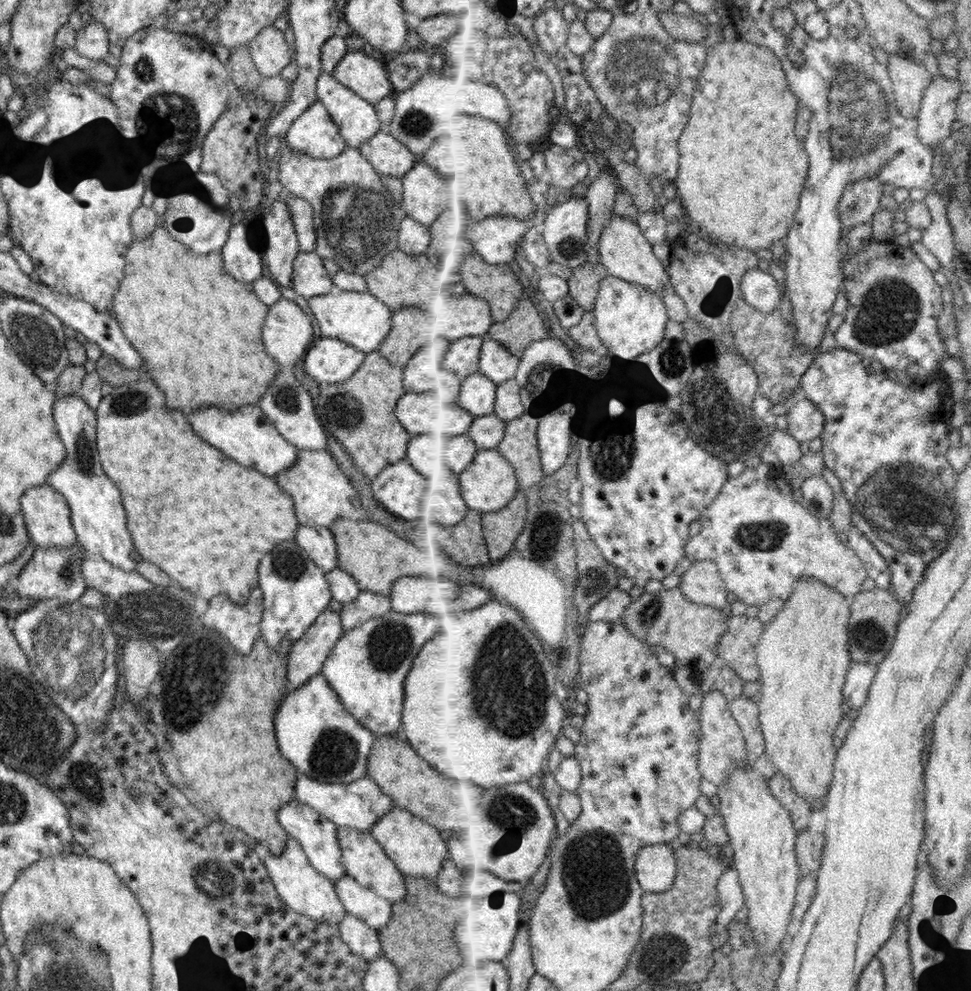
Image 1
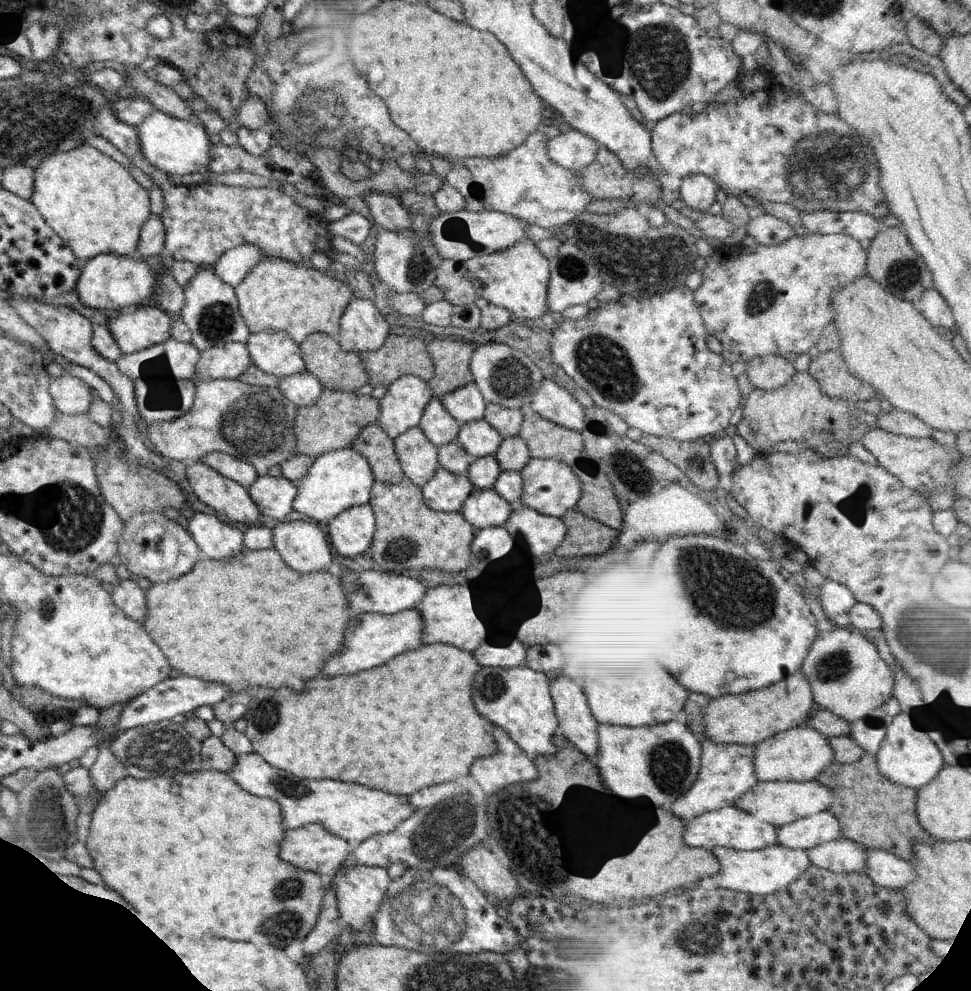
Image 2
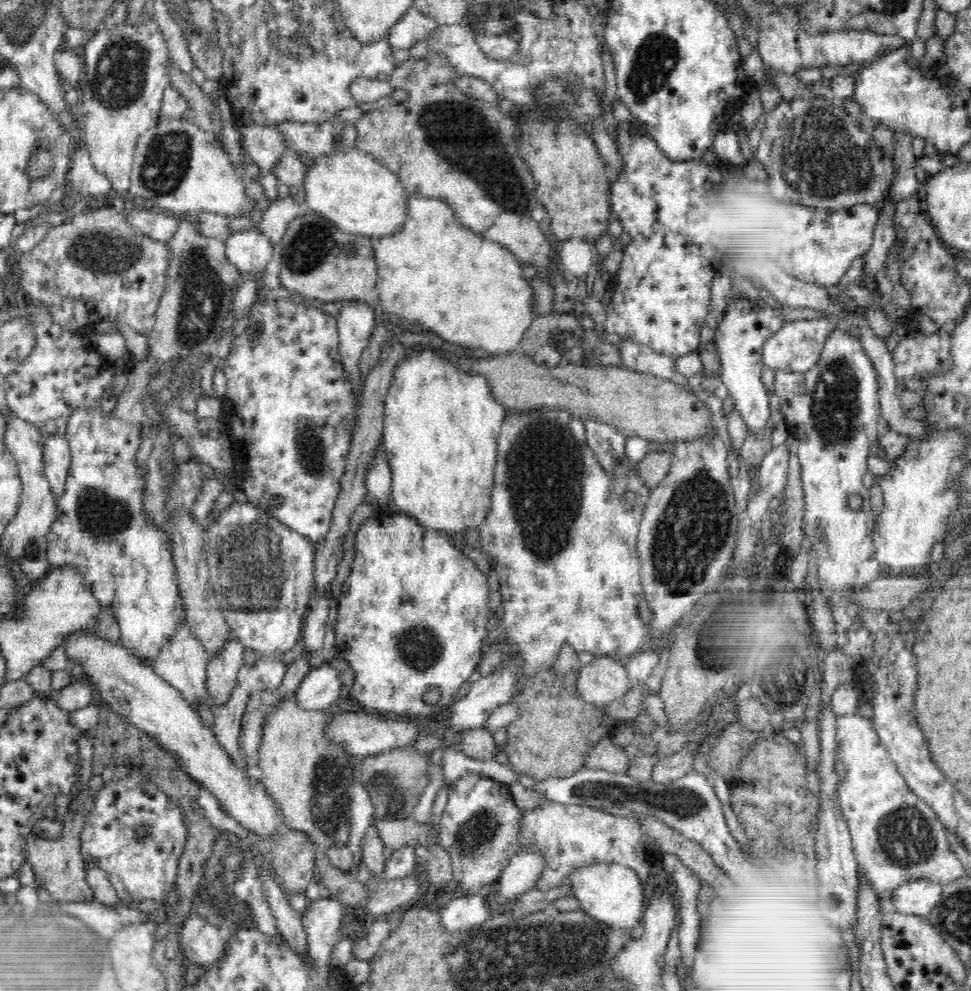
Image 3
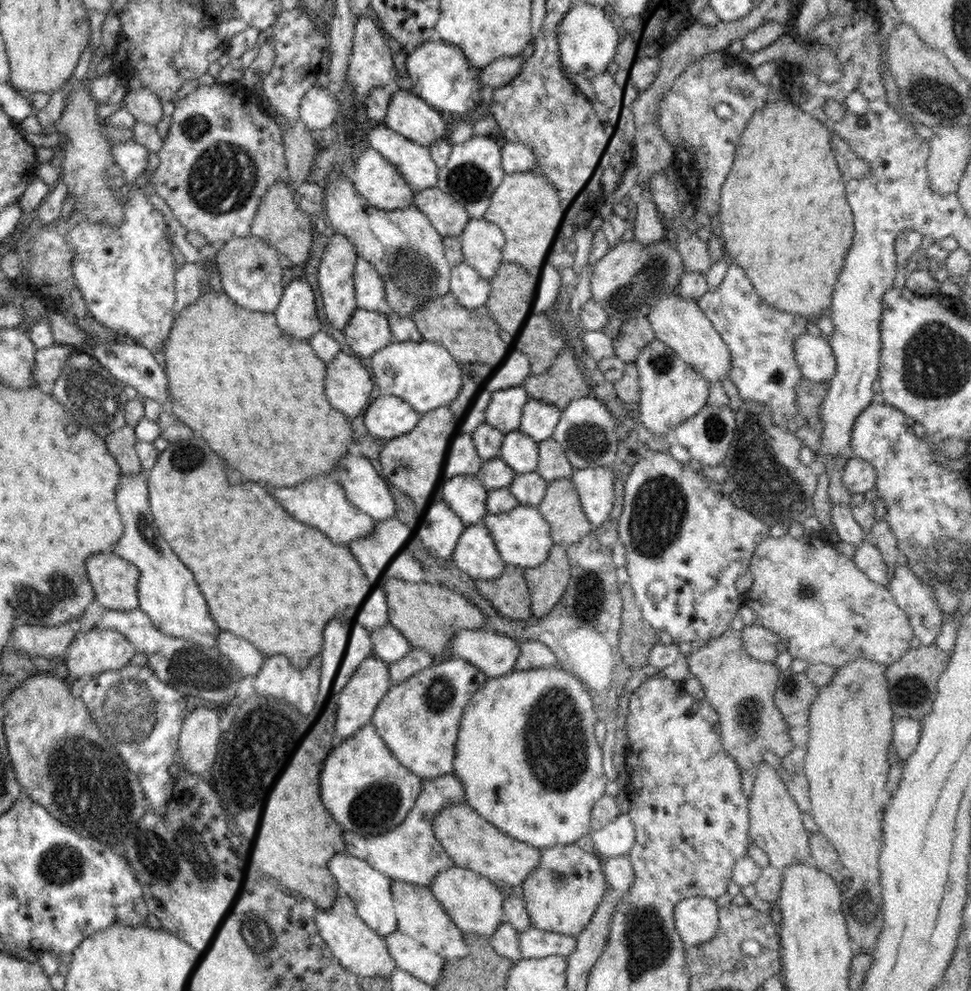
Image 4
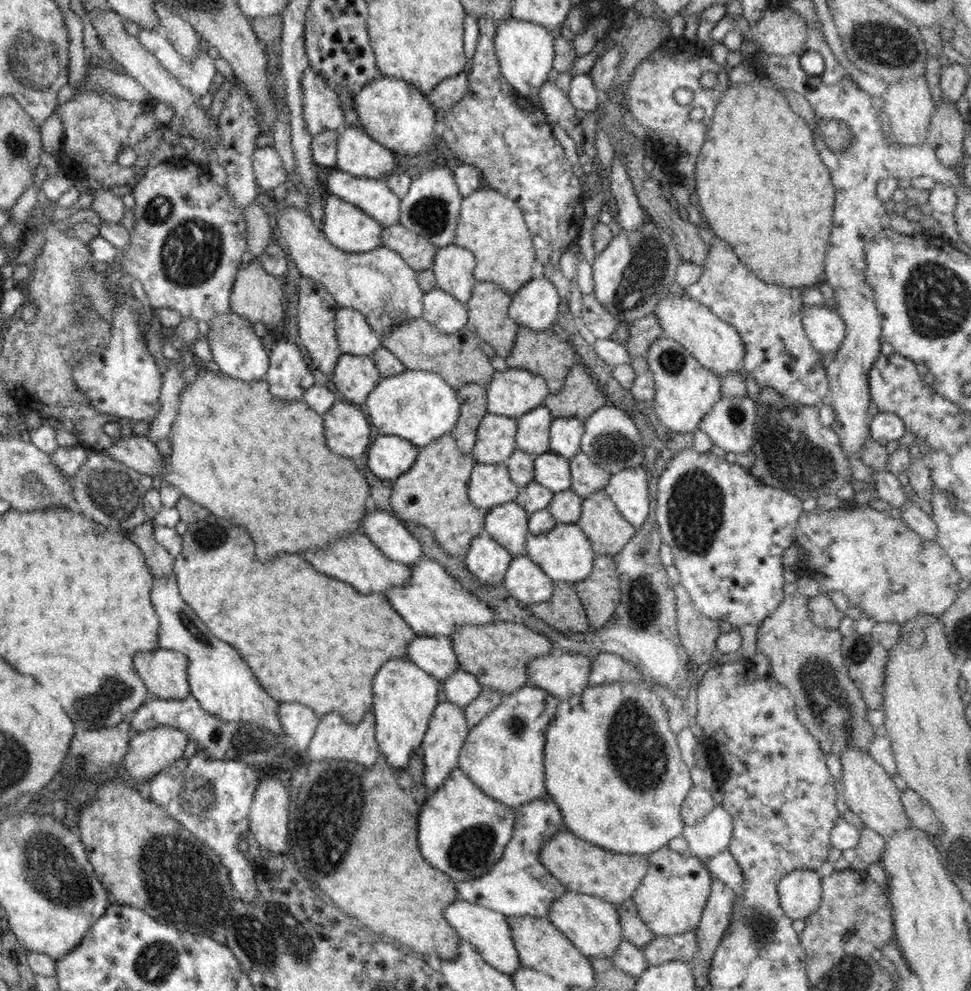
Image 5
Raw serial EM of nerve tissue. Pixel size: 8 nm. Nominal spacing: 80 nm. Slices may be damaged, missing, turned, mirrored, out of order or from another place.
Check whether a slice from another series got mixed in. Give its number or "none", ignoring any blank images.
3

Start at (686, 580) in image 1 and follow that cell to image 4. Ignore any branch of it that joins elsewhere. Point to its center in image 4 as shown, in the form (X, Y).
(760, 643)

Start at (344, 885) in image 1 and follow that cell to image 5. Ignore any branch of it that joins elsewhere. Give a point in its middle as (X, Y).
(539, 989)

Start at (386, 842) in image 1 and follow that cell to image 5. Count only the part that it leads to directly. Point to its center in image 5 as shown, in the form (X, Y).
(592, 925)

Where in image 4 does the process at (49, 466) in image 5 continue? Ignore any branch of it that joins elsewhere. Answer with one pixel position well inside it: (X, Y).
(13, 356)

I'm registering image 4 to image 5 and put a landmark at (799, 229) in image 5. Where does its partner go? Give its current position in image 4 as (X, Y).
(815, 263)

